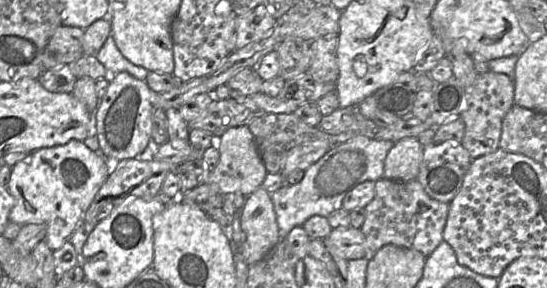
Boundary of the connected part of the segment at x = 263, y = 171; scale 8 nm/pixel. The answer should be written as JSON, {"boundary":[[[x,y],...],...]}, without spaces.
{"boundary":[[[236,126],[228,129],[221,136],[219,151],[220,161],[217,167],[208,174],[207,183],[216,185],[222,194],[240,192],[245,196],[261,186],[268,171],[248,126]]]}

